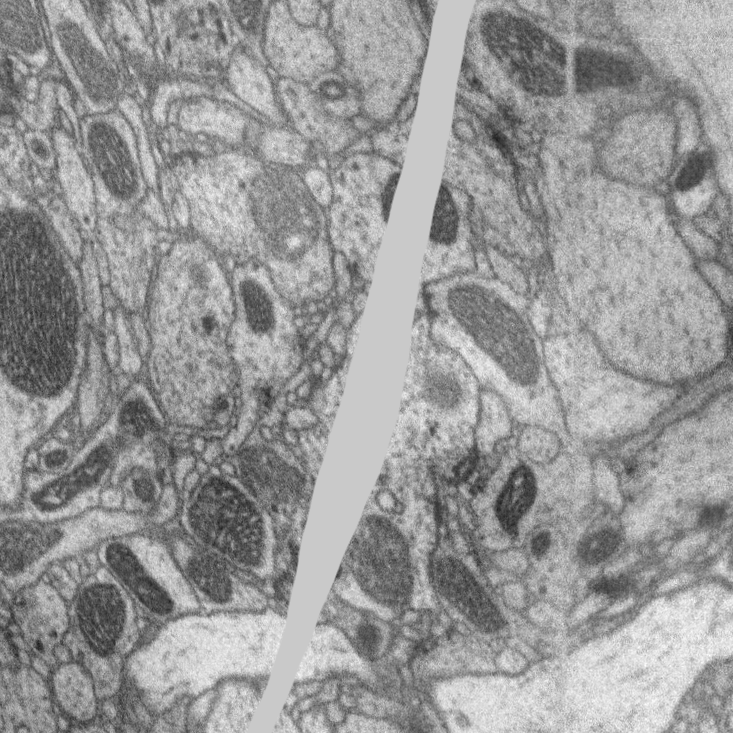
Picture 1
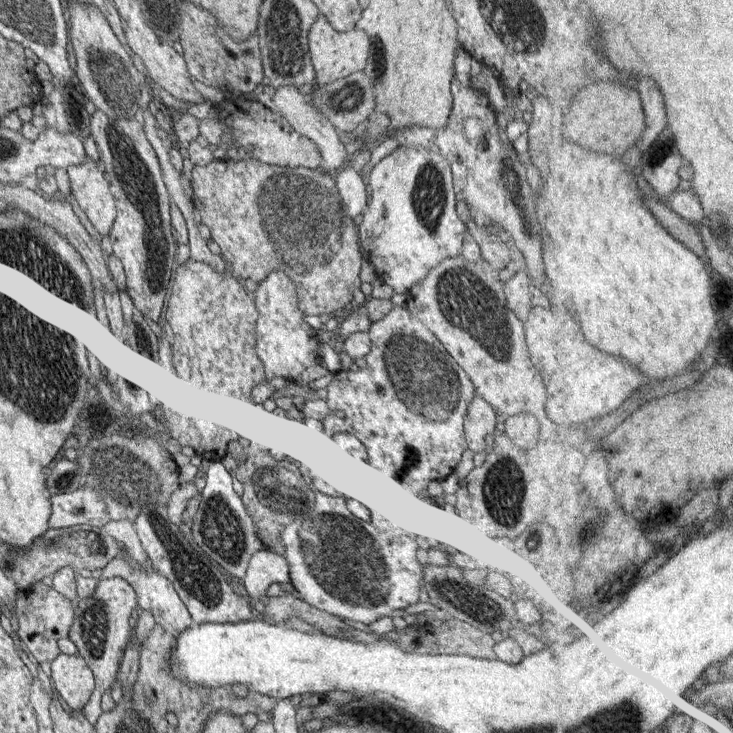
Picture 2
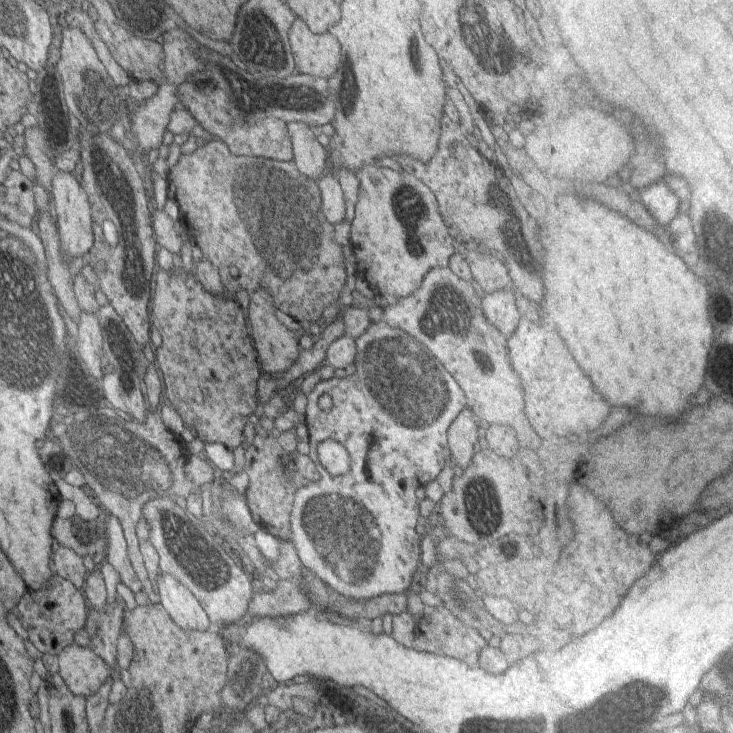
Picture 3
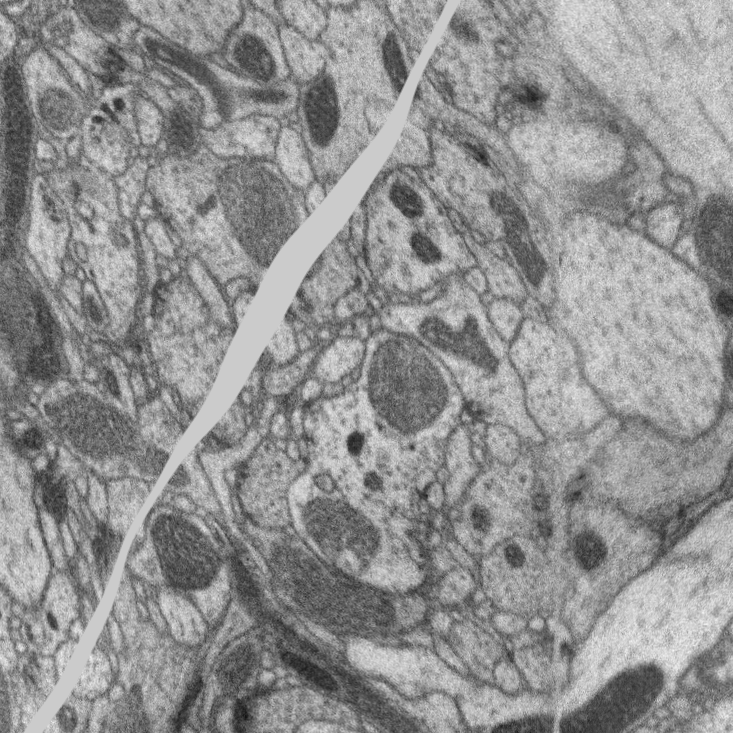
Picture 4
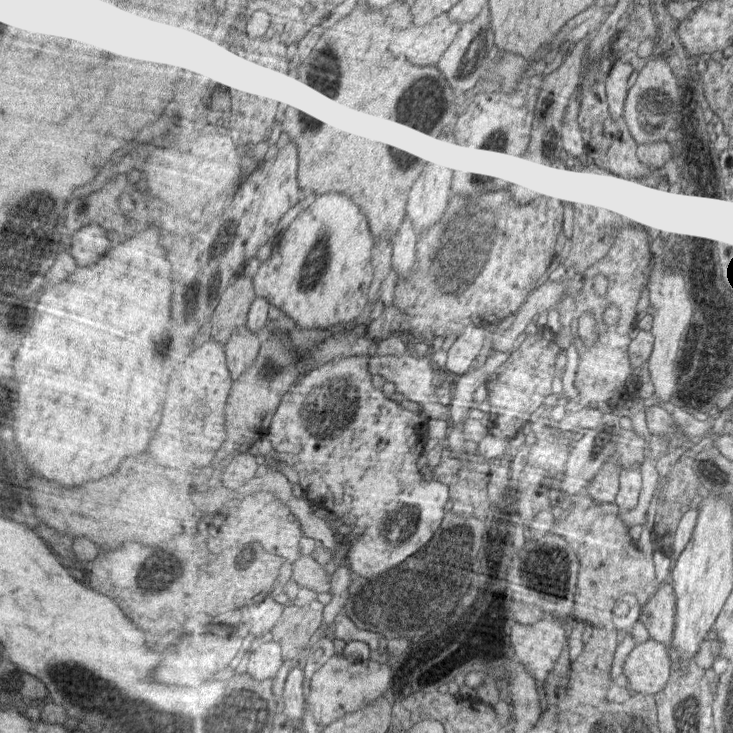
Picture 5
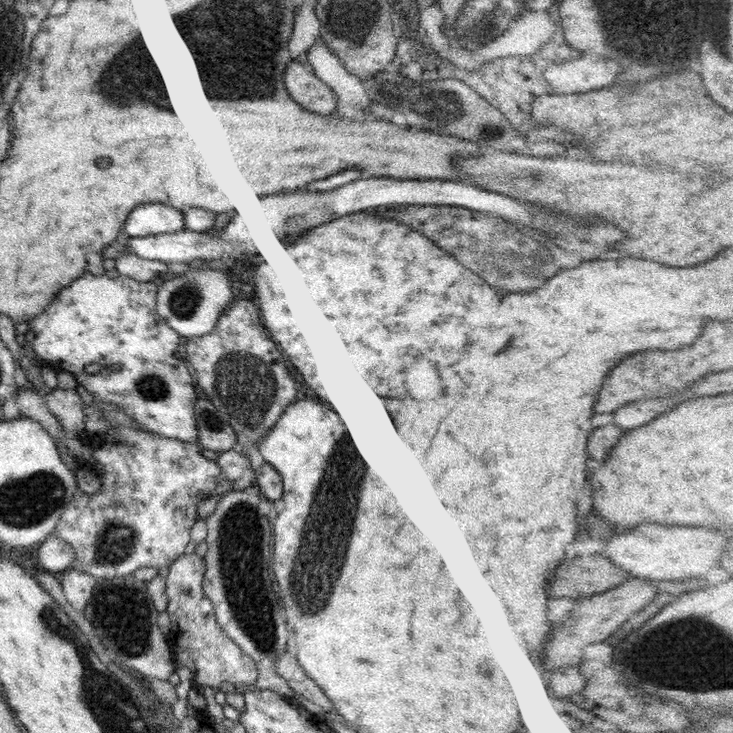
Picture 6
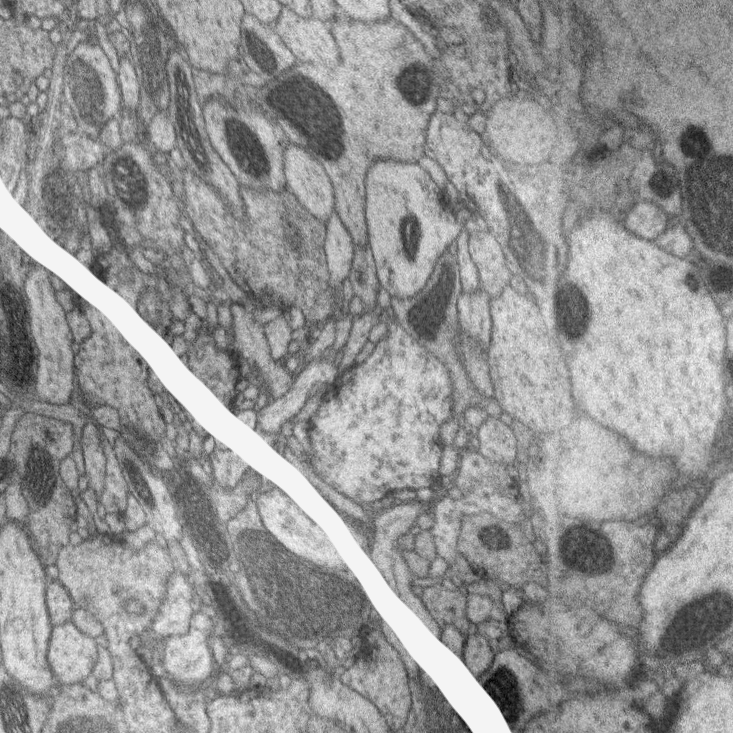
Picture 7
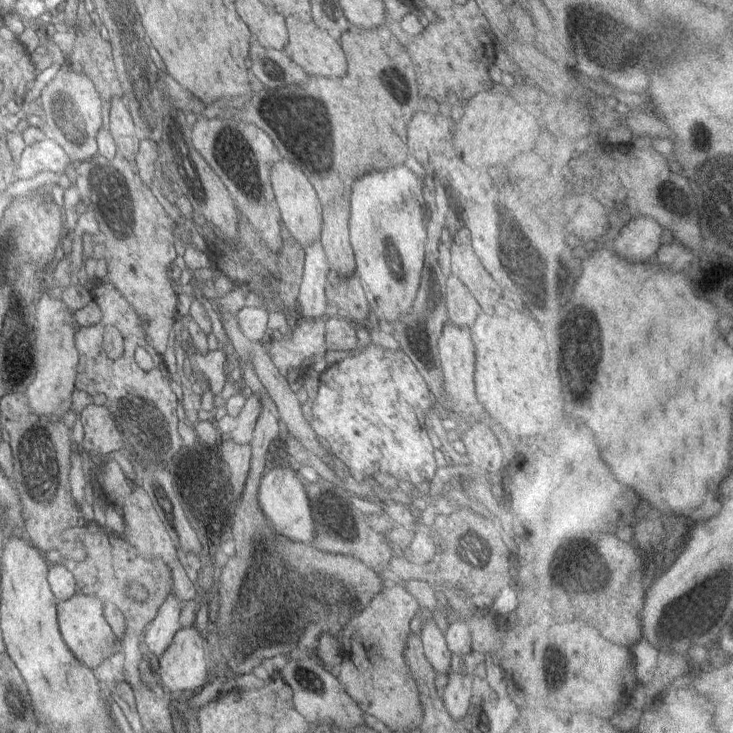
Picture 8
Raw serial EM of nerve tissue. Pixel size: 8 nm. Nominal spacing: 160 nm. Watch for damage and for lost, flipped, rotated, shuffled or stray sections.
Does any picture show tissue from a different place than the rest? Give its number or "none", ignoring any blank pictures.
6

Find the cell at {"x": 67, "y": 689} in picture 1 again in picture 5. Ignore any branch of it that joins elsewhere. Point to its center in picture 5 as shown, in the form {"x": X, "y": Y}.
{"x": 647, "y": 668}

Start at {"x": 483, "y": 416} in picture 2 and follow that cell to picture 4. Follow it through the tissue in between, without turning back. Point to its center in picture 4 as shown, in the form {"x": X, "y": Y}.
{"x": 463, "y": 469}

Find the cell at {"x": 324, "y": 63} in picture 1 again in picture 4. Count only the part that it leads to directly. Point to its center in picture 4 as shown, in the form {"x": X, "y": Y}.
{"x": 307, "y": 59}

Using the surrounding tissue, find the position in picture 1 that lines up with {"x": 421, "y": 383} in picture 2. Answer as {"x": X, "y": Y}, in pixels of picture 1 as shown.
{"x": 436, "y": 396}

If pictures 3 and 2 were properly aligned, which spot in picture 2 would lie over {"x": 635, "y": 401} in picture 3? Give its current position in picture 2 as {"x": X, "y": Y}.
{"x": 646, "y": 381}

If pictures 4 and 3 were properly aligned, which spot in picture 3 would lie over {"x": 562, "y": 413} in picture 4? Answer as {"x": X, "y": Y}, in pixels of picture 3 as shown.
{"x": 551, "y": 414}

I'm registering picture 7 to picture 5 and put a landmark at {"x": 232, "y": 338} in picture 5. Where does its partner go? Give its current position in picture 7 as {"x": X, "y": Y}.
{"x": 492, "y": 289}

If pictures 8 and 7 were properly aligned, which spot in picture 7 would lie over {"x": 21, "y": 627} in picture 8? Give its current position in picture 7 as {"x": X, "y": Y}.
{"x": 12, "y": 642}

